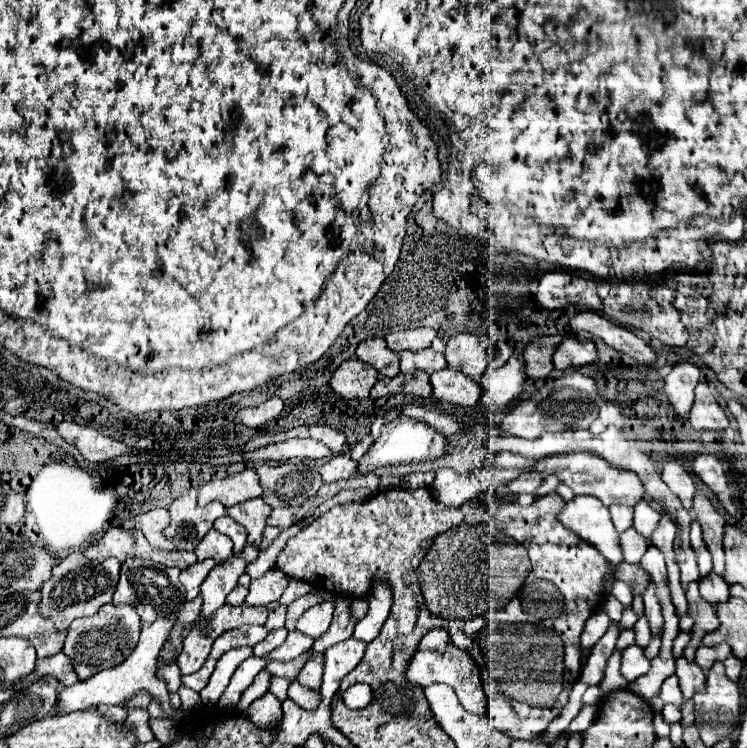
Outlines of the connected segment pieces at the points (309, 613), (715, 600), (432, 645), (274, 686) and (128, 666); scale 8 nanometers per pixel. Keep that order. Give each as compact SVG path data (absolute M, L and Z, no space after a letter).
M326 600L326 602L320 602L314 608L306 610L304 616L298 620L298 630L302 634L308 634L314 640L324 636L328 632L330 624L332 624L334 608L336 608L336 602L334 600Z
M714 572L700 580L700 594L710 604L720 604L720 602L726 602L730 598L726 580Z
M434 628L422 638L418 648L426 648L426 650L432 650L432 652L446 652L448 640L450 638L448 638L448 632L444 628Z
M282 676L271 677L269 692L274 694L274 696L278 696L280 700L286 700L288 696L286 696L286 690L288 690L288 680L286 678L282 678Z
M174 614L170 618L158 618L152 624L144 624L138 646L122 664L118 664L110 670L102 670L84 682L76 682L68 688L62 688L62 692L58 694L58 700L56 700L58 716L64 716L64 714L70 714L76 710L88 710L92 706L102 706L102 704L122 704L122 702L132 700L134 694L140 690L150 692L150 696L154 696L160 702L160 708L166 714L174 714L176 708L170 704L170 692L166 692L166 684L156 678L156 662L158 662L158 654L166 642L166 636L170 634L170 628L174 626L176 618L178 616Z

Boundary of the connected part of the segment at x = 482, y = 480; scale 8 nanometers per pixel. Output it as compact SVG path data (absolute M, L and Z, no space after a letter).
M452 468L436 470L436 478L432 482L432 494L444 502L446 506L460 506L494 484L486 468L476 468L470 476L460 476Z

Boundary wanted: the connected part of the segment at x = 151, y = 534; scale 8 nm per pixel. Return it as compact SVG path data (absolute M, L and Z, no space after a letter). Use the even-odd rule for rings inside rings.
M154 508L150 512L144 512L144 514L138 514L130 520L130 528L142 528L148 542L156 548L166 548L166 538L162 536L162 530L168 526L168 510L166 508Z

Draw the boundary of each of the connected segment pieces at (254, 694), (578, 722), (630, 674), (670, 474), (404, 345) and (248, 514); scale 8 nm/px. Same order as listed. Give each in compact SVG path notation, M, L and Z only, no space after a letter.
M264 668L256 674L254 682L244 690L240 702L238 702L238 710L246 710L250 706L250 702L254 702L256 698L260 698L262 694L268 692L268 680L270 680L270 672Z
M584 706L580 712L578 712L578 716L570 722L570 726L568 726L568 730L570 732L584 732L592 722L594 722L594 718L596 718L596 706Z
M634 642L626 650L622 650L622 668L620 668L620 672L626 680L636 680L638 676L648 674L648 670L650 670L650 660L646 658L644 648L640 644Z
M672 462L664 468L664 480L676 492L676 496L682 500L684 506L686 506L686 498L690 498L690 508L692 508L692 496L696 492L692 474L682 464Z
M412 328L412 330L400 330L394 332L394 336L386 336L388 348L392 348L396 354L402 350L424 350L432 346L432 340L438 336L434 328Z
M254 498L250 502L242 502L242 504L228 508L228 514L238 524L242 524L246 528L248 542L260 542L262 540L262 532L264 532L264 526L266 526L270 512L272 512L272 508L262 498Z

